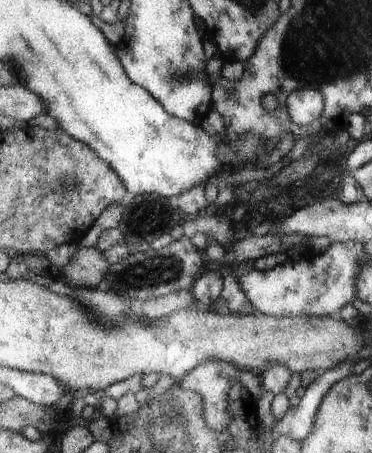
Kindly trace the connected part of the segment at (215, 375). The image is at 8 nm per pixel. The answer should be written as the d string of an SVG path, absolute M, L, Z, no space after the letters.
M208 360L181 381L185 389L196 392L202 398L203 421L212 431L221 432L229 428L233 420L229 393L239 377L241 371L231 363Z

